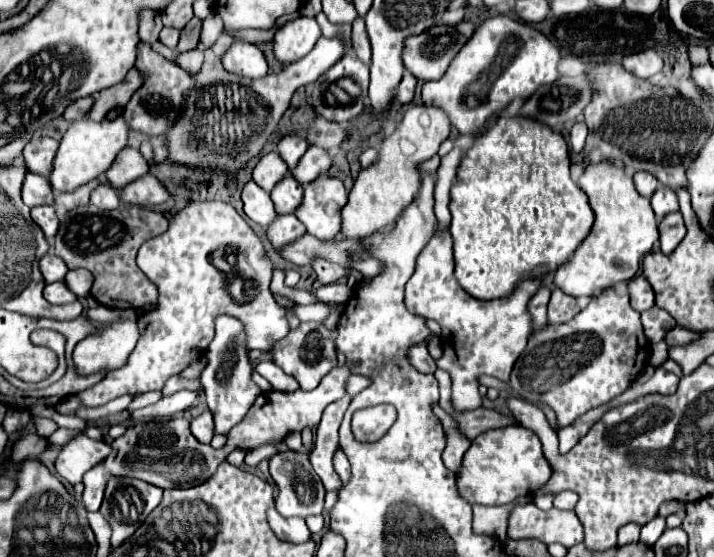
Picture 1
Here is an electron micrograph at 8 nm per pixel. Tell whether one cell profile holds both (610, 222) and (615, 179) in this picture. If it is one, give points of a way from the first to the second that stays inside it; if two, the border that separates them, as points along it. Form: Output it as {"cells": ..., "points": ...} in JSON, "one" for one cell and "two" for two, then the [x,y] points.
{"cells":"one","points":[[612,201]]}

